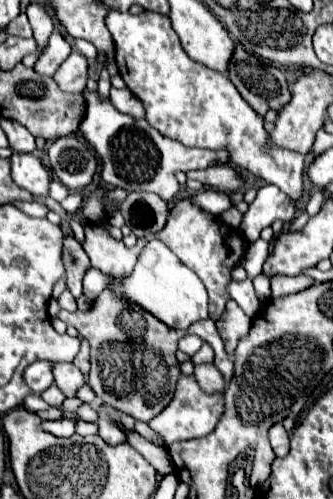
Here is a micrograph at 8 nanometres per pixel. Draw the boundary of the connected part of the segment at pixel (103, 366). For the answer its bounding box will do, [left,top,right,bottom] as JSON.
[57,290,183,422]

